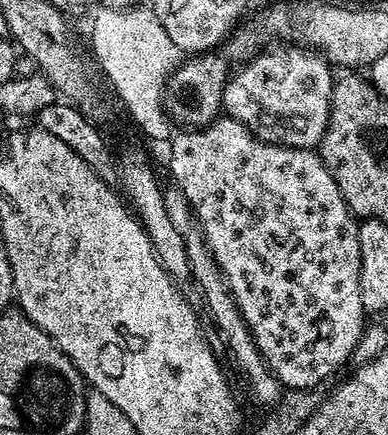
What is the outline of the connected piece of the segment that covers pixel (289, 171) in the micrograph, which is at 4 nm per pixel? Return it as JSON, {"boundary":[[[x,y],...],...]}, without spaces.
{"boundary":[[[219,118],[197,130],[185,130],[169,141],[170,172],[174,175],[173,183],[182,192],[189,204],[193,219],[198,219],[202,239],[205,240],[212,258],[222,271],[222,276],[230,288],[232,298],[256,342],[262,357],[270,367],[270,373],[278,379],[286,390],[314,390],[334,376],[342,367],[350,364],[350,355],[356,350],[356,342],[360,342],[362,330],[368,320],[368,313],[362,307],[360,298],[360,242],[358,241],[359,221],[352,215],[350,207],[344,202],[332,174],[324,166],[322,157],[317,151],[301,146],[285,144],[269,144],[258,136],[253,136],[239,120]]]}

